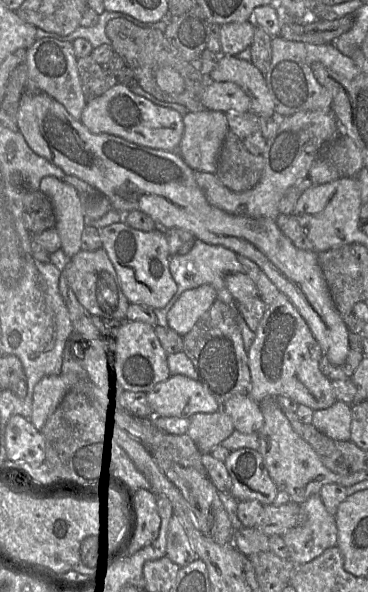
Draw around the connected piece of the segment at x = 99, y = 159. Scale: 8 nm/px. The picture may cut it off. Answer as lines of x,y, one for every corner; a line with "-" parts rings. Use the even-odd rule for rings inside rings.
25,93
19,102
16,120
19,131
36,154
59,167
66,175
77,177
97,189
110,200
112,209
123,215
134,210
141,211
154,220
157,228
184,229
191,232
196,239
210,245
223,246
254,261
297,308
318,342
322,355
332,365
342,365
346,361
350,350
350,331
333,302
319,265
318,253
297,248
283,234
276,220
233,215
212,206
196,182
195,171
185,163
177,151
140,146
111,134
94,134
80,120
72,117
62,104
46,93

